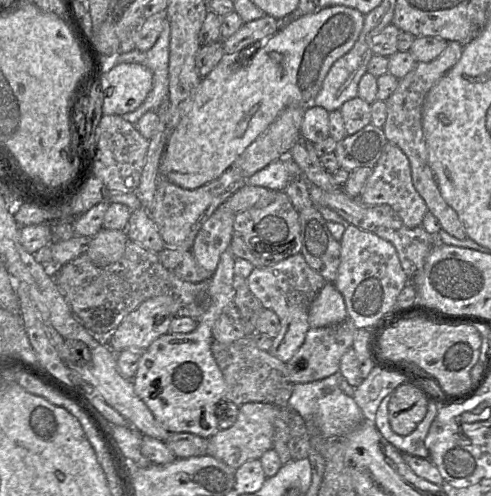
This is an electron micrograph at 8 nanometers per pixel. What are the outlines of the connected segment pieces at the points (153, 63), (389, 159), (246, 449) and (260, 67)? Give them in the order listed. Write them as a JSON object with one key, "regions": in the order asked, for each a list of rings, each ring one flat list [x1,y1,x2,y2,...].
{"regions":[[[168,18,164,20,164,28,159,35,156,43,146,52,146,61,144,64,146,65,153,74,153,87,146,97,145,101,134,111,130,113,125,113,122,115,122,118,133,125,136,125,140,118,148,111,155,111,158,106,161,104,163,98,168,94,168,86,169,86,169,74,168,74,168,62,169,62,169,45,170,45,170,23]],[[390,142,385,144,379,159,372,167,372,173,358,199,369,206,381,204,391,206,404,225,410,228,421,225,424,215,428,211,426,202,413,185,408,157,398,146]],[[247,402,239,406,235,423,227,429,219,429,208,438,207,455,213,456,233,469,251,459,259,459,273,447,274,422,281,408,261,402]],[[336,5,318,9,312,14,296,15,283,28,279,29,274,35,266,39,263,43,257,43,249,50,242,50,239,53,224,54,216,67,205,77,202,78,196,92,191,100,189,111,181,118,177,127,170,135,169,141,162,154,159,166,160,176,166,177,171,183,176,184,184,189,192,190,199,188,215,179,224,173,238,156,261,134,278,116,289,106,311,106,311,102,321,90,323,81,328,74,332,65,346,53,348,53,356,41,364,26,364,18,357,9]]]}

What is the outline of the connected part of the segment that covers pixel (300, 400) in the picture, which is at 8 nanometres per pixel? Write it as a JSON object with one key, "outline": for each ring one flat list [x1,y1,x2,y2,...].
{"outline":[[336,373,307,383,296,383,288,400,288,408,298,412,304,419,309,434,320,433,325,438,344,435,365,421,365,417,353,399,339,388,340,379,345,379,342,374]]}

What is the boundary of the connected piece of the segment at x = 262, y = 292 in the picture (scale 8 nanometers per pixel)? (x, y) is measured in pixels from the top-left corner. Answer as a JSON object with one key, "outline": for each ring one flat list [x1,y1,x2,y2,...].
{"outline":[[301,252,264,267,254,267,247,278,251,292,261,301,264,308,273,310,280,326,268,352,287,363,305,340,310,328,308,312,311,303,325,285,326,280,305,261]]}

